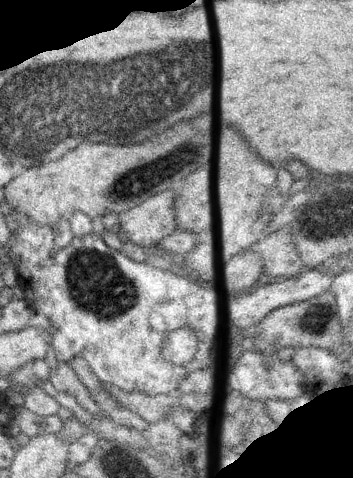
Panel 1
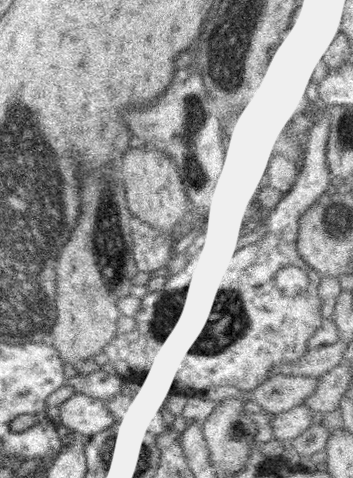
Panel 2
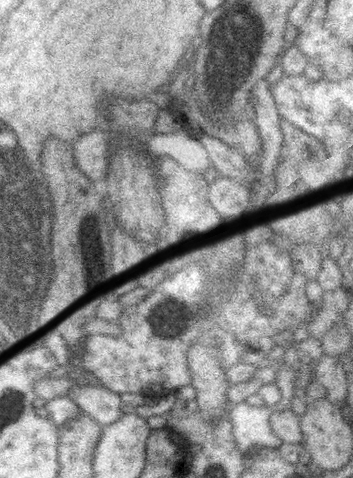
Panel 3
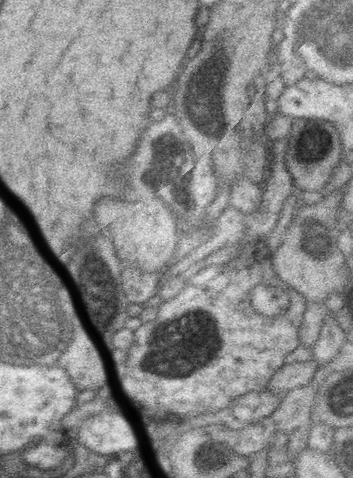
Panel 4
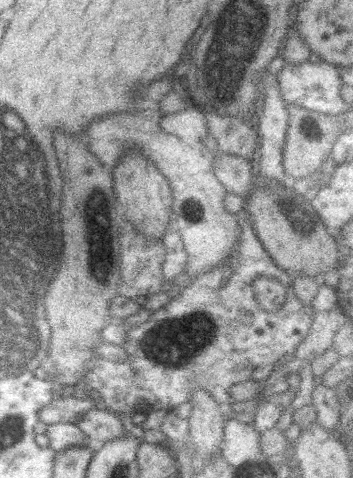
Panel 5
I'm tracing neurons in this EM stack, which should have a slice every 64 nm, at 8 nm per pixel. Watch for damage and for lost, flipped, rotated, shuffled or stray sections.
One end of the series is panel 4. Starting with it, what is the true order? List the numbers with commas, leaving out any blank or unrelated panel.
4, 2, 1, 5, 3

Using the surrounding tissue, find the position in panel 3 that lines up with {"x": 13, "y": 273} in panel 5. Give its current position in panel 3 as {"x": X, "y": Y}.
{"x": 6, "y": 290}

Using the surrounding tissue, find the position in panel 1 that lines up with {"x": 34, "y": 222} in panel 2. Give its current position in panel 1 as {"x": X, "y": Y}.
{"x": 113, "y": 114}

